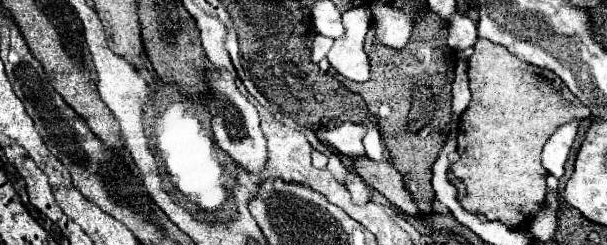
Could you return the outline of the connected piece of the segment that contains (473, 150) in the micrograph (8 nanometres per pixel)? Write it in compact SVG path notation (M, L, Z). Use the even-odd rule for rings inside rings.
M489 39L475 43L475 53L469 59L469 87L471 101L461 115L461 127L457 135L457 151L461 159L453 163L453 173L465 183L467 195L461 199L465 211L483 213L491 221L501 221L509 229L533 221L543 209L547 169L541 165L541 149L547 139L565 123L573 119L587 119L591 111L569 91L569 87L547 69L539 69L527 61L517 59L503 45L495 45Z

